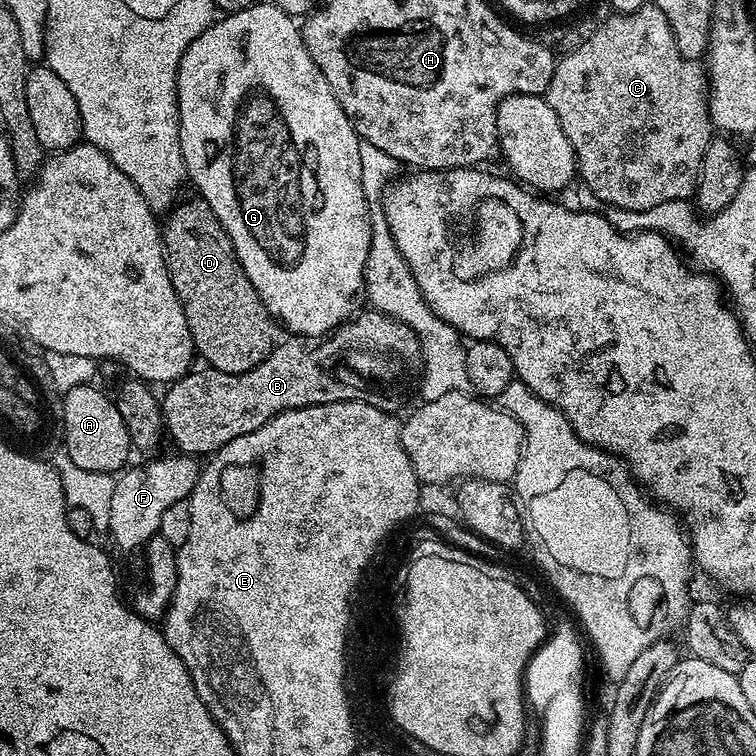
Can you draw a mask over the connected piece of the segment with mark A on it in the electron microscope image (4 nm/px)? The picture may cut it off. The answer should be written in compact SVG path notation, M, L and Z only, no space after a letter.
M95 383L76 385L63 393L64 400L64 444L63 451L82 470L116 474L129 463L128 452L133 451L130 435L122 420L115 399L107 396Z

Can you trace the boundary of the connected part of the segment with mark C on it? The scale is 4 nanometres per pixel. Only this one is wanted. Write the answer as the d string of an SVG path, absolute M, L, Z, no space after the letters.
M646 2L638 10L623 14L612 14L593 31L577 48L561 55L556 62L556 69L550 78L550 86L546 93L550 110L558 114L558 122L562 122L562 130L566 130L566 138L570 138L570 146L574 146L576 155L576 171L583 187L596 195L601 205L621 208L622 210L650 210L650 206L658 206L671 200L688 200L696 191L696 182L700 178L702 158L706 154L706 146L714 139L712 119L708 116L708 78L706 68L700 60L687 60L678 50L674 34L666 22L666 14L656 8L655 3Z

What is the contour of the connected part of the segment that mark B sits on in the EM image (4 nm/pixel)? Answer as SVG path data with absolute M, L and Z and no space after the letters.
M375 310L361 311L347 324L331 333L330 338L321 339L317 344L320 344L317 348L307 348L307 343L303 339L296 344L285 339L277 343L272 353L261 364L254 366L254 370L246 370L242 374L226 374L222 370L204 366L201 367L201 372L192 370L181 380L173 380L167 385L165 392L168 393L162 396L163 431L167 439L172 439L180 447L177 449L181 453L204 458L214 454L222 446L234 442L234 438L242 438L242 434L250 434L266 426L266 422L270 422L278 414L295 408L332 402L332 396L320 396L320 387L328 385L328 376L333 370L350 372L357 380L371 382L373 385L388 384L395 378L399 368L408 368L413 361L420 360L420 343L411 326L390 318L385 312Z

